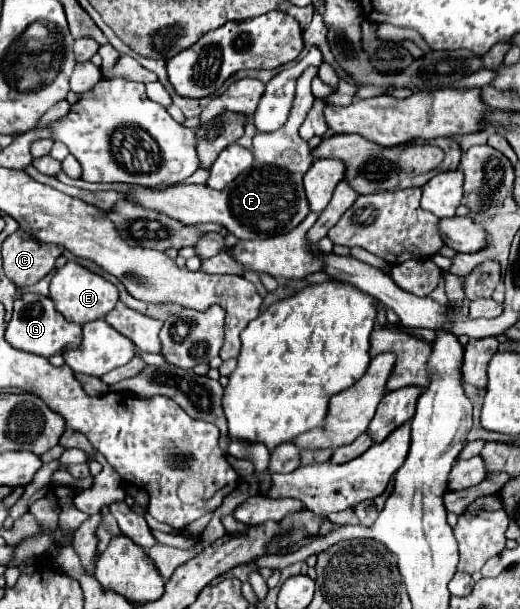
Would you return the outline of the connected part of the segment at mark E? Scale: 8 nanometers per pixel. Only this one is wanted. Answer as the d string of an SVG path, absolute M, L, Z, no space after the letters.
M67 261L61 269L55 271L51 287L49 287L49 297L55 301L57 311L67 317L73 323L89 323L95 319L103 319L105 313L109 313L115 303L119 301L119 293L117 287L113 283L109 283L107 279L103 279L101 275L85 269L83 265L75 263L75 261Z

